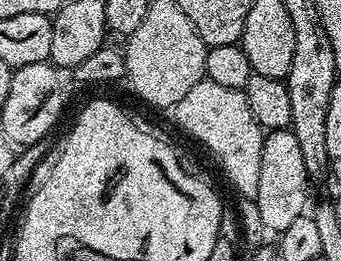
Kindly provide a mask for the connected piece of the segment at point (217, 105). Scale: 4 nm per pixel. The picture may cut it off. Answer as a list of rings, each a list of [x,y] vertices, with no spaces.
[[[203,79],[179,99],[179,103],[173,106],[171,116],[177,120],[177,125],[185,133],[190,133],[215,160],[221,164],[221,169],[225,172],[227,180],[233,184],[233,189],[242,198],[256,198],[259,191],[259,159],[263,159],[263,143],[265,133],[261,125],[251,115],[251,106],[247,104],[247,95],[244,89],[235,87],[223,87],[219,83],[211,83]]]

